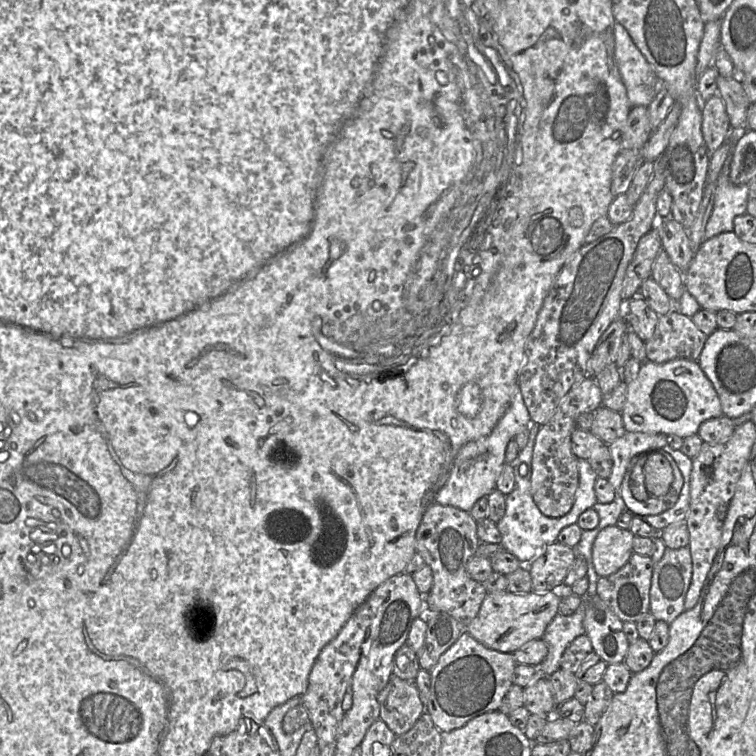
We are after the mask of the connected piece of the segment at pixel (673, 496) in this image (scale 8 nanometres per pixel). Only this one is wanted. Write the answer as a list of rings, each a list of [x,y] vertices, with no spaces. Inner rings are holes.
[[[663,449],[657,450],[667,458],[673,469],[673,483],[666,495],[661,497],[650,497],[647,501],[636,500],[629,486],[631,467],[627,468],[620,486],[621,500],[629,512],[636,516],[659,515],[671,509],[679,499],[684,479],[675,460]]]

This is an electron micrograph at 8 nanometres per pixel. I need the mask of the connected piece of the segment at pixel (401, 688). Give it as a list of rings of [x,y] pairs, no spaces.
[[[391,674],[387,685],[378,694],[379,719],[396,735],[408,732],[425,712],[415,682]]]

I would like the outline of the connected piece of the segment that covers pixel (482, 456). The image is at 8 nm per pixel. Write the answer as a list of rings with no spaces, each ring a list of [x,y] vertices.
[[[517,386],[512,402],[490,434],[470,441],[457,453],[448,478],[435,496],[435,502],[442,506],[453,506],[470,512],[474,504],[483,496],[488,496],[496,488],[498,476],[505,463],[508,442],[523,428],[529,427],[531,417],[524,403],[520,386]]]

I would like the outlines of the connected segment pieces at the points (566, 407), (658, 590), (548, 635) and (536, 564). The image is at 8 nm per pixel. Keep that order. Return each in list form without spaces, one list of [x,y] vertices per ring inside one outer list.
[[[590,376],[574,385],[561,401],[551,419],[541,425],[533,449],[531,493],[541,513],[560,518],[573,507],[579,482],[578,458],[572,450],[571,435],[577,428],[577,418],[585,412],[594,412],[602,406],[603,394]]]
[[[666,548],[661,560],[654,564],[650,588],[650,613],[657,621],[671,624],[685,611],[684,601],[692,579],[690,548]]]
[[[582,597],[581,605],[577,608],[577,610],[572,615],[565,616],[558,613],[553,618],[553,620],[548,624],[541,638],[548,647],[548,654],[546,658],[539,665],[534,666],[536,667],[536,670],[539,674],[542,674],[544,676],[550,676],[555,671],[560,669],[561,657],[565,649],[575,638],[585,634],[585,629],[583,626],[584,616],[585,616],[585,609],[584,609],[583,597]]]
[[[557,541],[549,545],[540,556],[527,564],[533,592],[549,592],[561,585],[577,555],[575,548]]]

